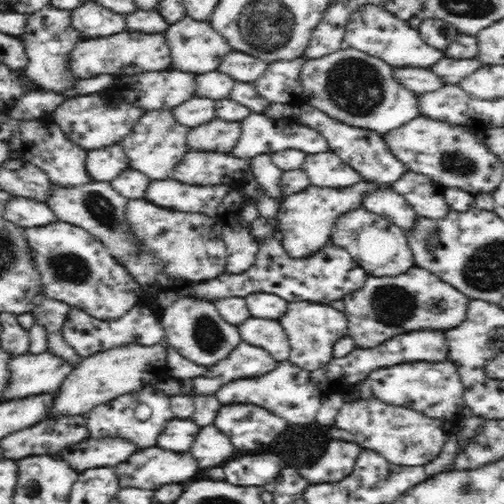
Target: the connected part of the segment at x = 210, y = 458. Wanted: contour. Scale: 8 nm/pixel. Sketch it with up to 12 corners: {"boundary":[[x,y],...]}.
{"boundary":[[206,426],[192,446],[202,468],[226,464],[236,448],[226,433]]}

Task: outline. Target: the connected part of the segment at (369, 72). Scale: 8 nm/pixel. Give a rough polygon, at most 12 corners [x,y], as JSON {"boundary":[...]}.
{"boundary":[[380,57],[307,59],[302,97],[384,136],[422,116],[421,94]]}

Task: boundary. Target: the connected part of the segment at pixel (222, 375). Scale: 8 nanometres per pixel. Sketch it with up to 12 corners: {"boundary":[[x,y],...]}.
{"boundary":[[242,342],[208,378],[184,380],[202,394],[262,376],[277,360],[263,348]]}

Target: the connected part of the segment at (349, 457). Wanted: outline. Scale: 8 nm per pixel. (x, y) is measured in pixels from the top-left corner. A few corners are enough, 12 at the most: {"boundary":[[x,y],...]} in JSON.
{"boundary":[[332,440],[324,456],[298,474],[312,484],[350,476],[362,447]]}

